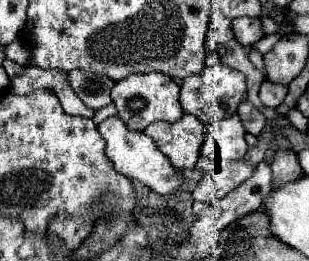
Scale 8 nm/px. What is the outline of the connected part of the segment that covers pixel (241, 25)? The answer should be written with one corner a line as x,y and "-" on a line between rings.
235,18
233,32
235,32
235,38
239,40
239,44
243,44
247,48
251,44
257,44
265,36
259,18

